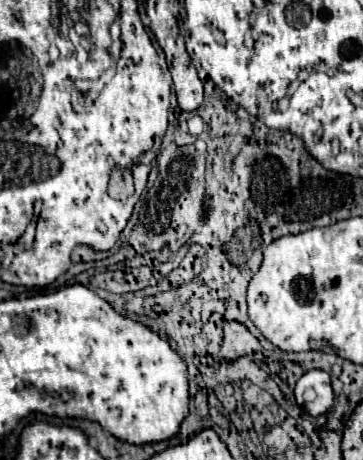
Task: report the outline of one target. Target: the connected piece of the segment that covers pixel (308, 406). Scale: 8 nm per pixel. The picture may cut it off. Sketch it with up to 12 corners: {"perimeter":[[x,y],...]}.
{"perimeter":[[308,370],[296,382],[296,402],[310,416],[334,404],[330,374]]}

